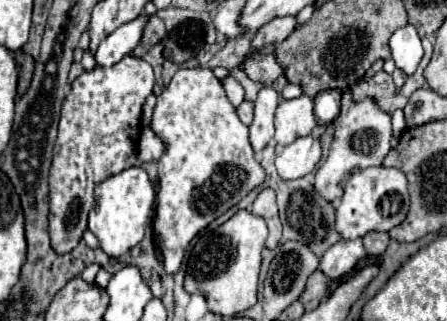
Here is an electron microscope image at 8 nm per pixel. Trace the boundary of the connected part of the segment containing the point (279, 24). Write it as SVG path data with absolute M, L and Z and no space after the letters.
M277 17L275 21L271 21L271 25L265 25L263 29L259 29L259 33L251 39L249 55L261 53L263 47L287 39L293 29L295 29L295 17Z

